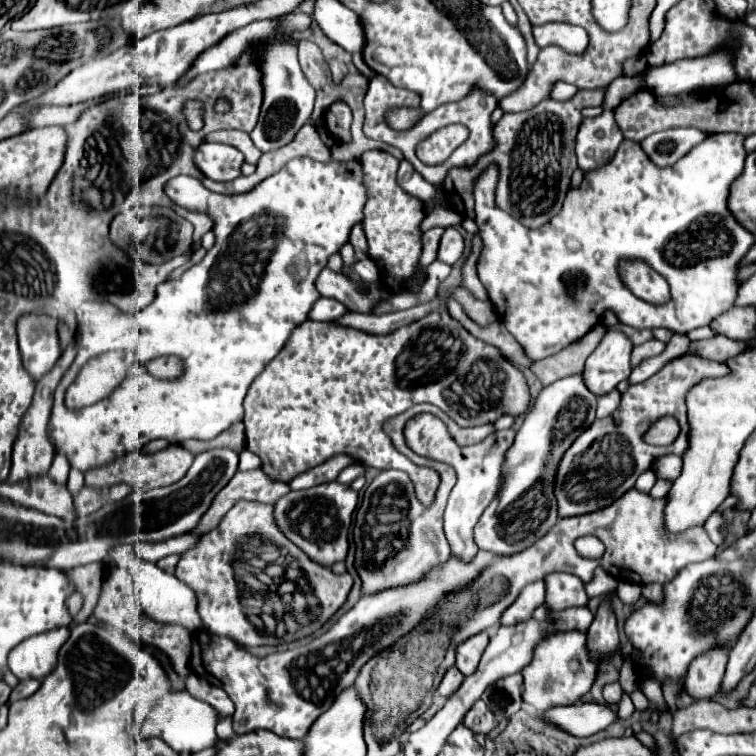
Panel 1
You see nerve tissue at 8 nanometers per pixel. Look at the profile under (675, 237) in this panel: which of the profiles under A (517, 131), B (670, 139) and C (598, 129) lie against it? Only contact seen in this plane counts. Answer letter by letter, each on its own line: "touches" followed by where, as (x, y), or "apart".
A: touches (526, 225)
B: touches (671, 164)
C: touches (608, 161)

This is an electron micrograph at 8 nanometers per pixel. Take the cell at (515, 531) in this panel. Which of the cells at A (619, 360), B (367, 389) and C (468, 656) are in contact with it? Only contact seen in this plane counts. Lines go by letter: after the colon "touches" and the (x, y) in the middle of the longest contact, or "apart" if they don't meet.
A: touches (587, 387)
B: touches (529, 407)
C: apart

